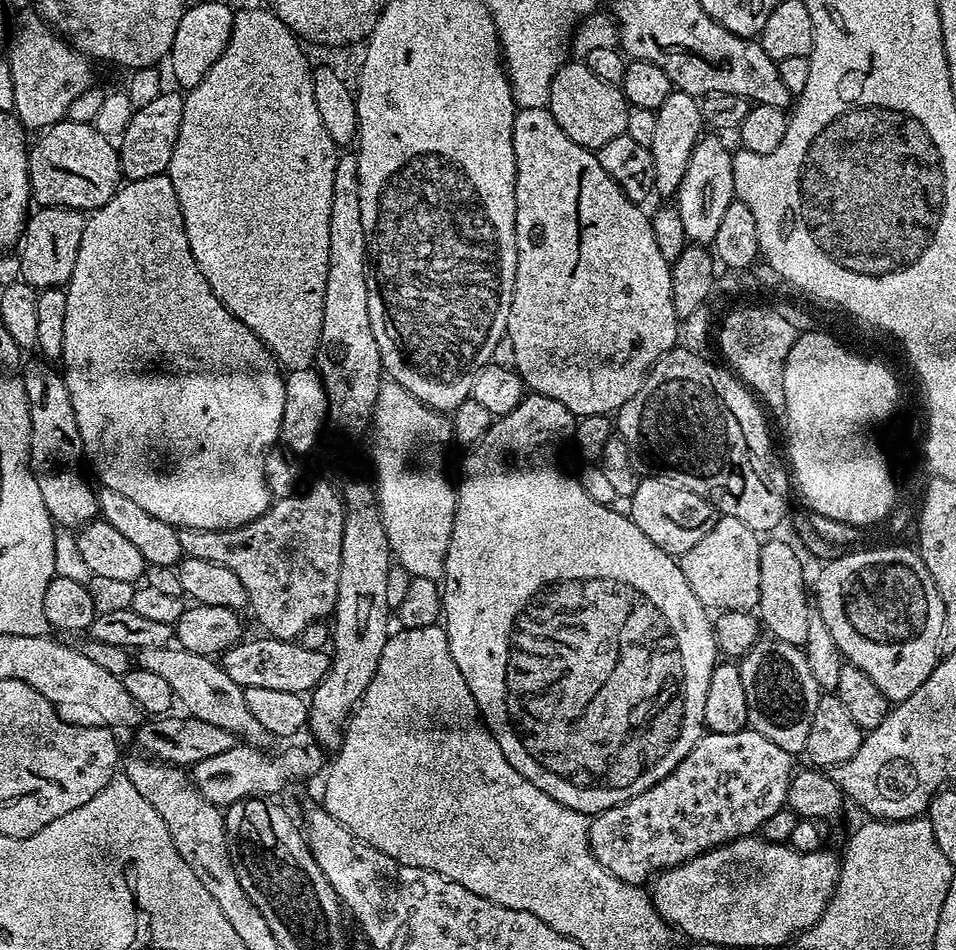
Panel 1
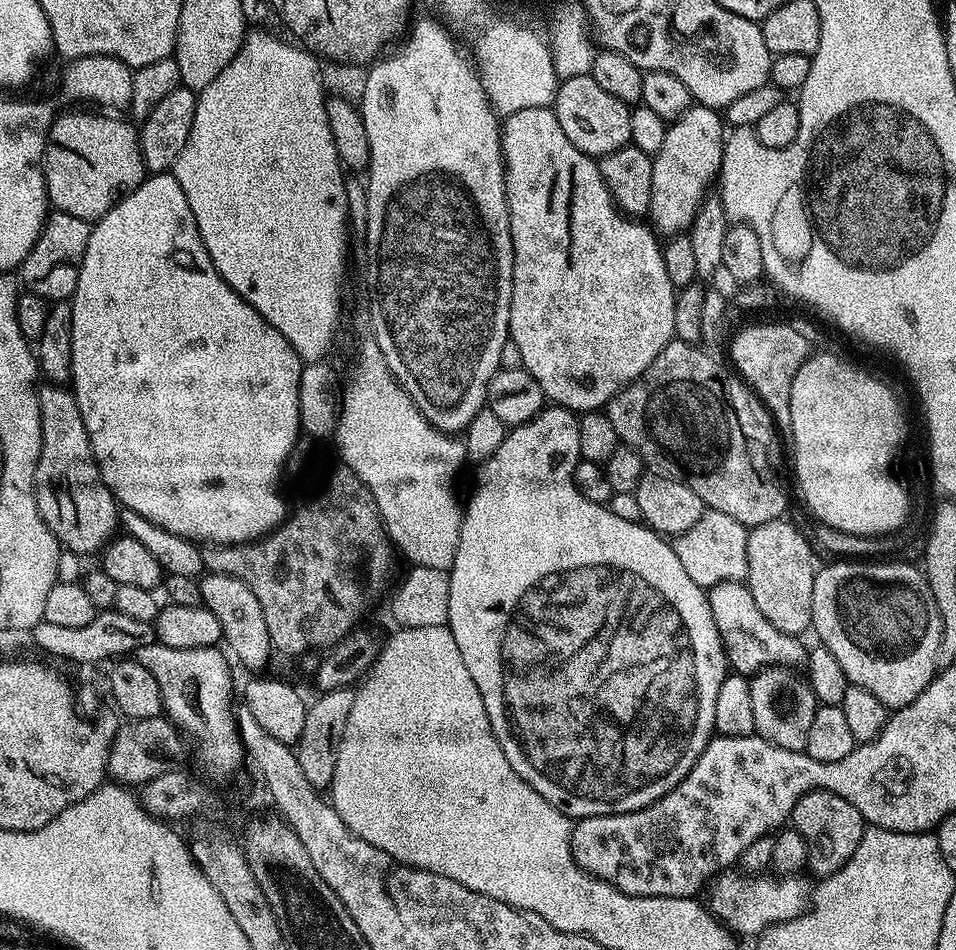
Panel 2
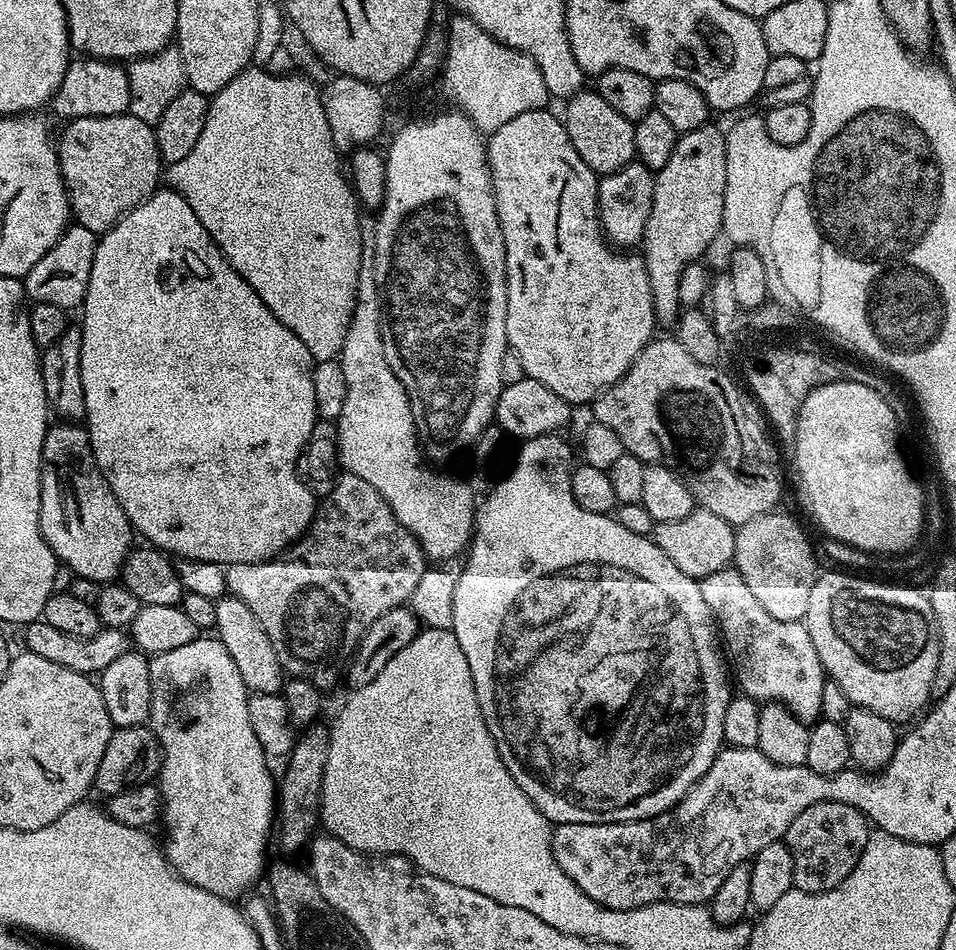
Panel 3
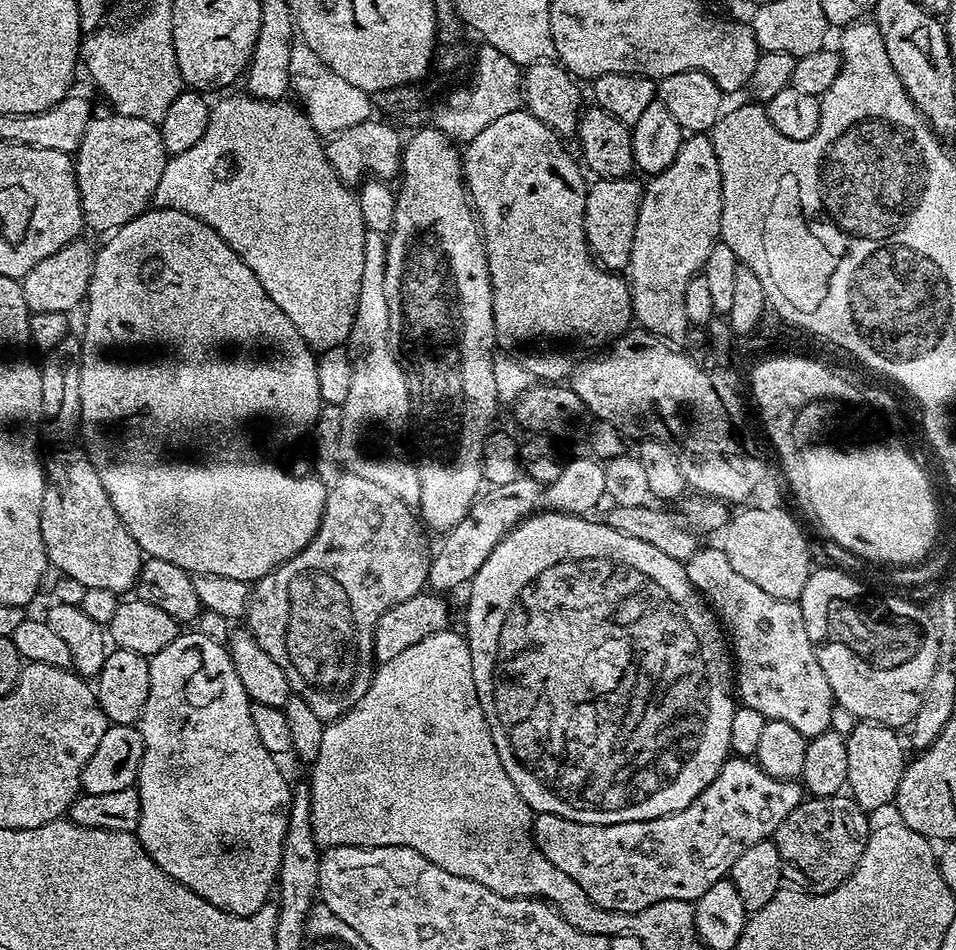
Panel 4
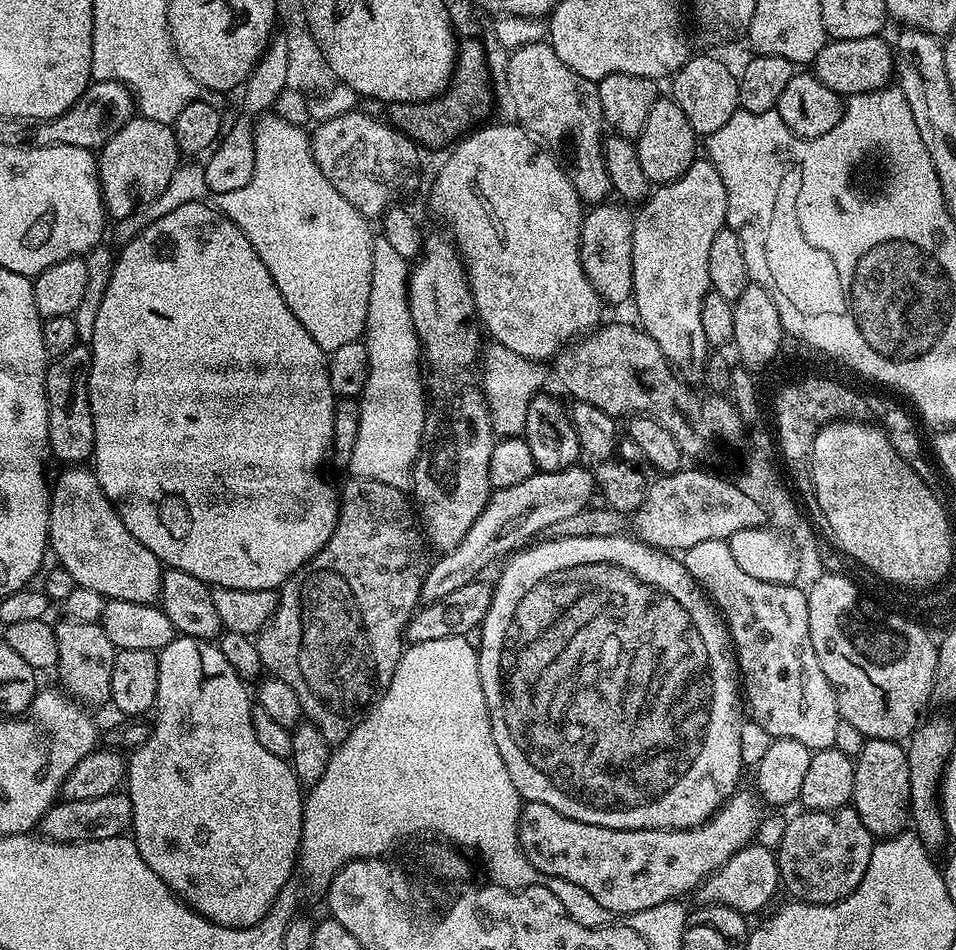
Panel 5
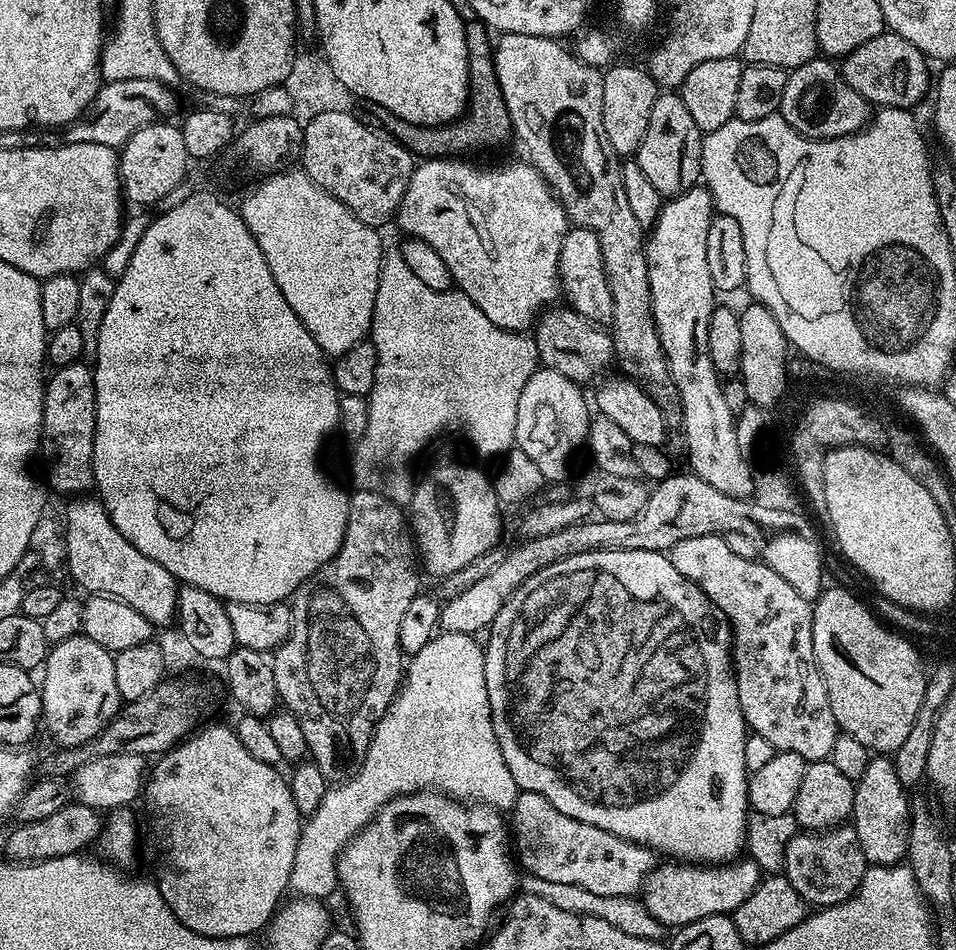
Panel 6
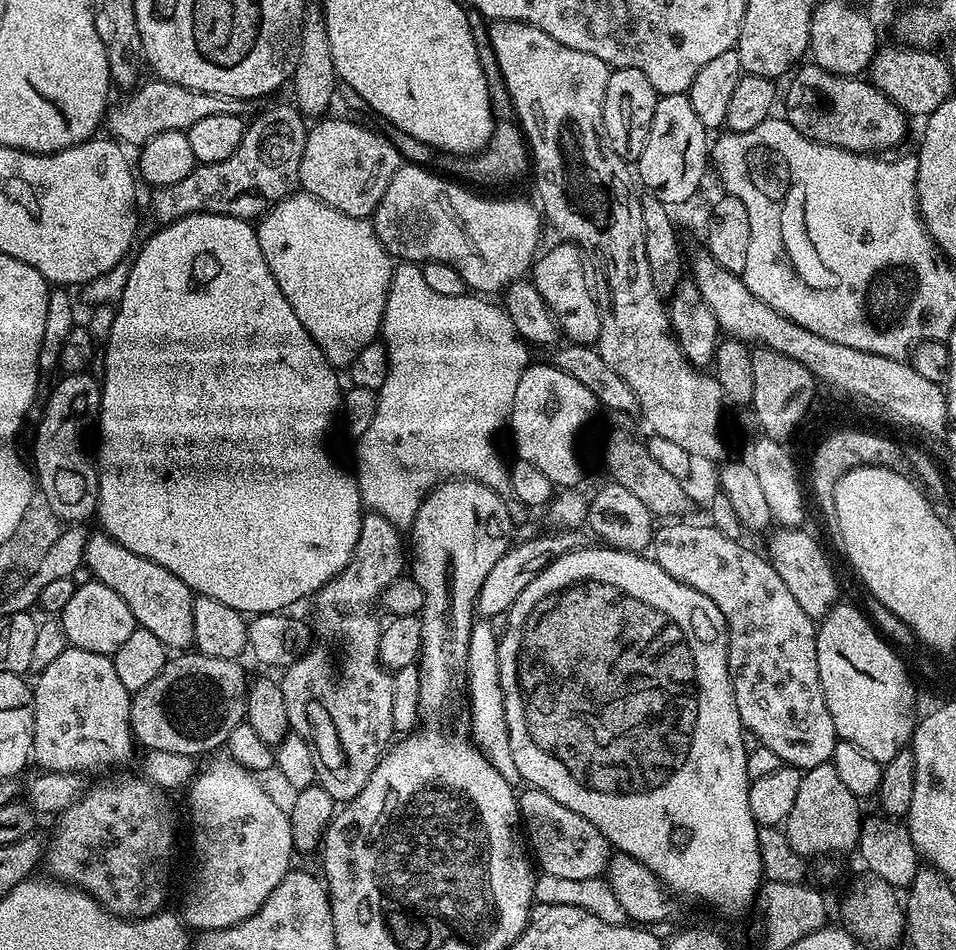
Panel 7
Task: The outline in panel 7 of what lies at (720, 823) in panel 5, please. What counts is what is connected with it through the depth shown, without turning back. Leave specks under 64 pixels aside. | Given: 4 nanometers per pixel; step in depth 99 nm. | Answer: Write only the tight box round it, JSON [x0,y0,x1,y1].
[518,786,614,880]

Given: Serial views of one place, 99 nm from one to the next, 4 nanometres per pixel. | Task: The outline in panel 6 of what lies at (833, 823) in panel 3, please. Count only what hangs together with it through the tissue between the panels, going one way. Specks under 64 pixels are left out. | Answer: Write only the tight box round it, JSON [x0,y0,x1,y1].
[782,824,867,908]

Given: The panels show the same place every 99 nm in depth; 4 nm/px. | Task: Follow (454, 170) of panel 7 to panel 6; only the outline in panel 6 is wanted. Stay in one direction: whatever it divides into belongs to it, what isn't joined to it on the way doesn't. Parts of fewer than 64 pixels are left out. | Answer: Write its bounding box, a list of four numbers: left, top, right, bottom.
[368,19,514,160]

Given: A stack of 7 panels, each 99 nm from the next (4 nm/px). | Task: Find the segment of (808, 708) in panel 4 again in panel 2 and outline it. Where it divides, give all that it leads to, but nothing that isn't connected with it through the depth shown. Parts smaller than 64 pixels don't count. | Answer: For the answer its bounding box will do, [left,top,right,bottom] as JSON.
[707,580,806,678]

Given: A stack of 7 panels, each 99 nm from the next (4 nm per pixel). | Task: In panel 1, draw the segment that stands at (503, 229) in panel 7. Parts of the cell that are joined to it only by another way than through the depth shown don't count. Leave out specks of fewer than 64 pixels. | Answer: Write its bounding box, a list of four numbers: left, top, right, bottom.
[506,108,678,418]

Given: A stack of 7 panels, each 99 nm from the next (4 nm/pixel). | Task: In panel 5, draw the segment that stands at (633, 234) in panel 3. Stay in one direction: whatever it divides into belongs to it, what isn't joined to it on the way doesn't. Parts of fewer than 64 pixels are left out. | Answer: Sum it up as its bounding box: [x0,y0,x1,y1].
[580,202,633,304]

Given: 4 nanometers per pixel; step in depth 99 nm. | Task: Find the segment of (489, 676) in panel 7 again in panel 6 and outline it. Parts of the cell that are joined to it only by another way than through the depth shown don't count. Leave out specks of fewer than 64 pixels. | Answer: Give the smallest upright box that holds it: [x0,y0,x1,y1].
[288,632,518,901]

